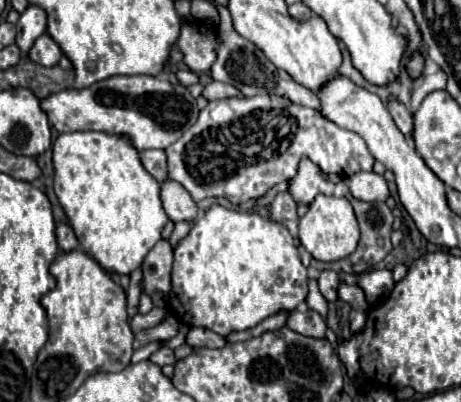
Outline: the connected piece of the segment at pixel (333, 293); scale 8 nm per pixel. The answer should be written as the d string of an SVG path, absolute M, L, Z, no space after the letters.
M324 270L324 272L320 272L318 286L320 286L322 296L324 296L328 302L336 302L336 300L338 300L338 284L340 284L340 276L338 276L334 270Z

